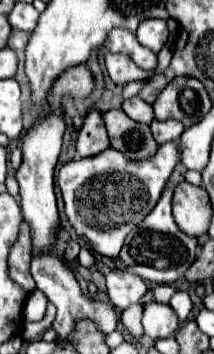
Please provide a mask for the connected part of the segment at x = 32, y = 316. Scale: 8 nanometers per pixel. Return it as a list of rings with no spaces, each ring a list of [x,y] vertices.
[[[32,291],[32,295],[26,297],[26,303],[24,303],[24,321],[40,321],[44,317],[44,311],[46,311],[46,295],[42,291]]]

